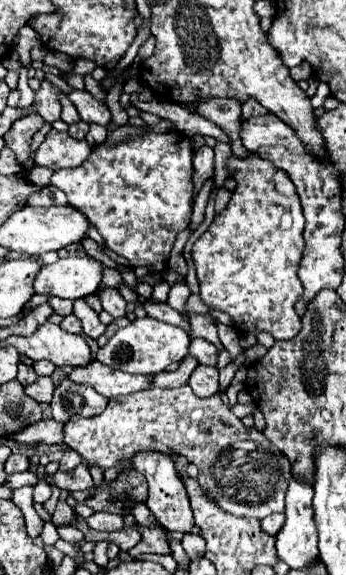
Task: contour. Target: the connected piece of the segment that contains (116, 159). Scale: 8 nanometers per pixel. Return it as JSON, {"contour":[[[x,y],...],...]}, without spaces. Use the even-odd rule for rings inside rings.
{"contour":[[[141,133],[111,147],[105,143],[93,147],[83,165],[55,171],[51,185],[67,195],[69,205],[89,217],[111,251],[125,257],[131,267],[145,265],[161,273],[177,233],[191,221],[191,159],[193,147],[183,133]]]}

